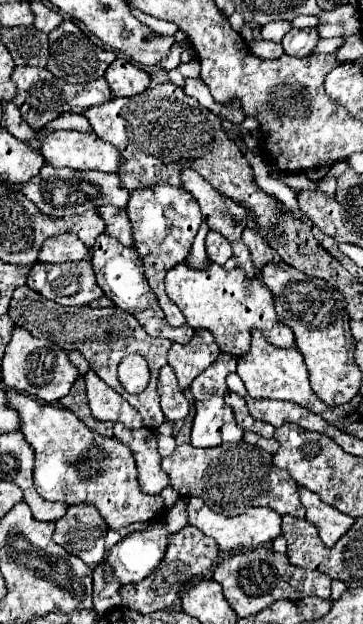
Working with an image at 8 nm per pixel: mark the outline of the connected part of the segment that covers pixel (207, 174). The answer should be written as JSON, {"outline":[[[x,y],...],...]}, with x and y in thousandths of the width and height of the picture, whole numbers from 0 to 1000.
{"outline":[[[446,133],[347,159],[314,155],[281,168],[237,175],[231,184],[248,194],[253,210],[331,242],[325,284],[342,303],[361,308],[435,290],[490,300],[501,296],[496,274],[523,268],[567,290],[584,290],[612,313],[689,332],[716,364],[749,364],[749,354],[760,354],[771,325],[711,303],[689,264],[650,229],[628,223],[601,184],[562,175],[479,133]]]}

